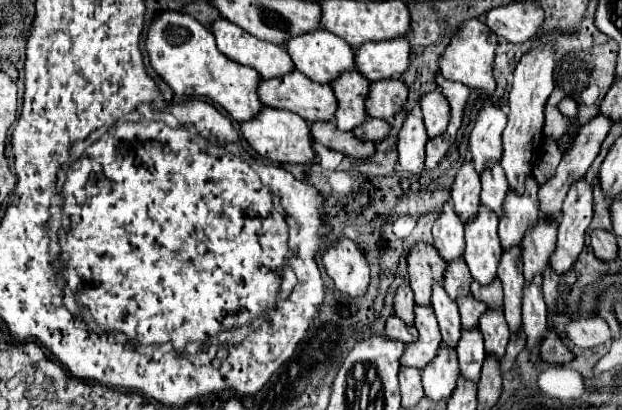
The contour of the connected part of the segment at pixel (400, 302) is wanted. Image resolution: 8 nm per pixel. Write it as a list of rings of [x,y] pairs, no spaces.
[[[403,283],[395,295],[395,315],[405,321],[407,325],[413,325],[415,323],[415,317],[413,317],[413,309],[415,309],[415,301],[413,301],[413,293],[411,293],[411,287],[407,283]]]

